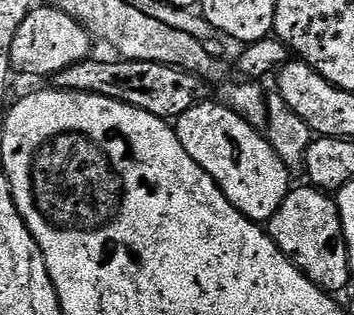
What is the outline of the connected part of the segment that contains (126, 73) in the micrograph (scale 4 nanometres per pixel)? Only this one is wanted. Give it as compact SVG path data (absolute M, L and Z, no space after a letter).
M87 59L54 74L53 88L67 89L73 93L104 95L104 99L116 99L137 109L148 111L163 119L176 119L192 107L207 100L207 82L196 73L189 73L164 63L143 61L94 61Z

